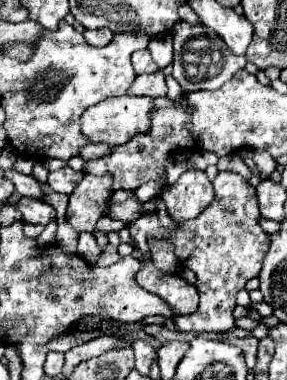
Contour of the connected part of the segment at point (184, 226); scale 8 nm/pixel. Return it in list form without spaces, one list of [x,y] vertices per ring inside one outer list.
[[[221,171],[215,177],[215,199],[213,203],[195,219],[179,221],[175,231],[165,231],[165,227],[159,225],[159,219],[155,213],[139,217],[135,223],[129,225],[131,237],[137,243],[137,249],[143,251],[145,257],[151,257],[149,253],[149,239],[163,239],[169,237],[175,245],[177,259],[191,267],[191,271],[197,277],[197,291],[201,295],[199,307],[191,315],[177,317],[175,329],[177,331],[227,331],[235,325],[233,309],[235,309],[235,297],[245,287],[245,283],[259,275],[263,257],[269,249],[269,235],[259,227],[259,207],[255,189],[237,173]]]

